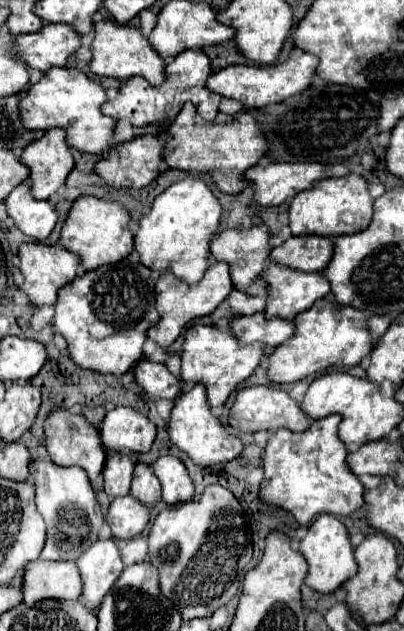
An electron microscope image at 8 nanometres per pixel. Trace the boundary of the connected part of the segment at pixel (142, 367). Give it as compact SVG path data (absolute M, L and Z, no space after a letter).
M140 360L134 366L134 380L140 386L140 396L148 402L154 400L176 400L180 394L178 378L170 374L164 364Z

